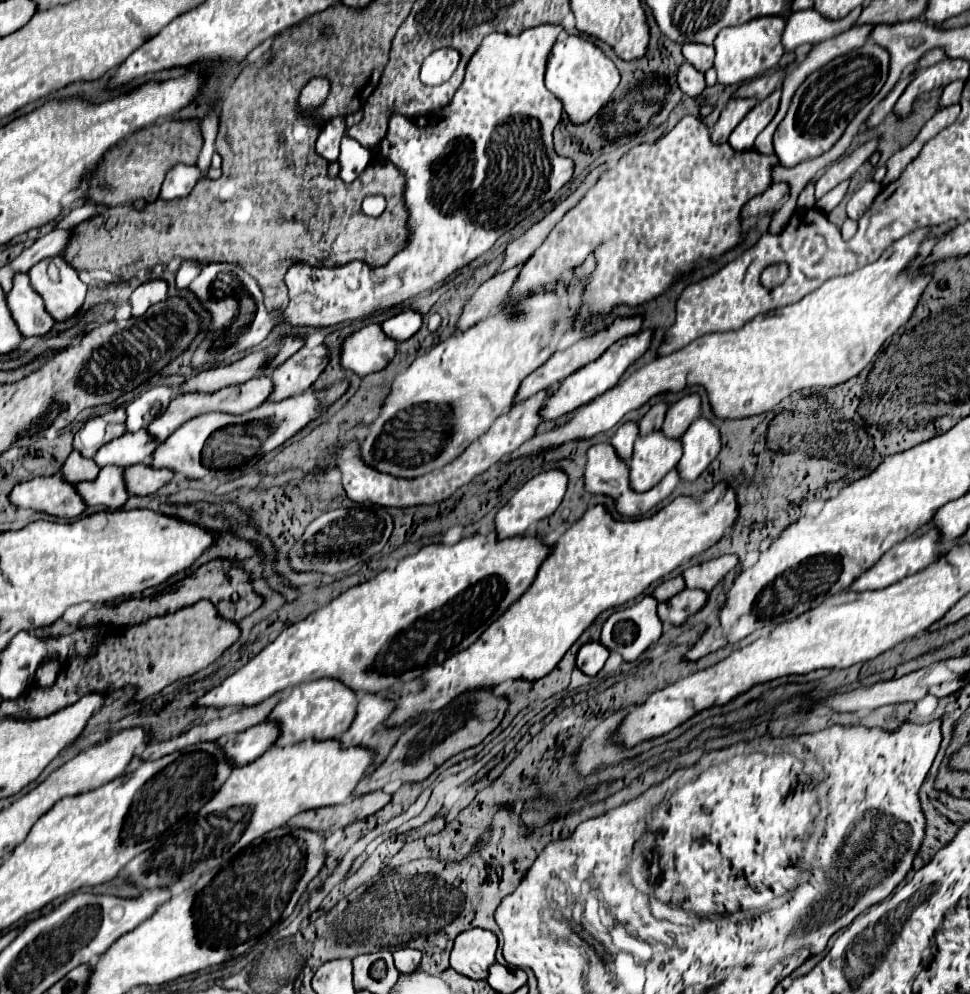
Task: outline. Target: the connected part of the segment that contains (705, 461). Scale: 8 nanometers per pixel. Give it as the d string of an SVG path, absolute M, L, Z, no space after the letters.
M698 418L682 436L682 458L676 466L682 482L694 482L718 456L720 432L706 418Z

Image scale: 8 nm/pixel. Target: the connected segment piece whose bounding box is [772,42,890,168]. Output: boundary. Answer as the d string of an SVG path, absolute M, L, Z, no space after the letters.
M868 42L860 50L848 52L834 58L830 64L822 66L818 72L812 72L794 94L786 118L778 124L774 132L774 154L780 164L792 168L802 160L816 158L830 150L836 140L842 136L850 120L880 92L888 78L890 54L886 48Z

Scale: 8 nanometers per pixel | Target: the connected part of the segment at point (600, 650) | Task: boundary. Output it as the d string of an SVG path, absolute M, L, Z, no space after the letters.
M588 642L578 650L576 666L588 676L596 676L602 670L606 658L608 658L606 646L602 646L600 642Z

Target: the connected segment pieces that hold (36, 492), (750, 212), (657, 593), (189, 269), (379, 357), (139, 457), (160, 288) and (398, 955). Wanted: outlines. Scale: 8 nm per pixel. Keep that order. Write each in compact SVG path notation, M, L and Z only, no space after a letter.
M42 476L14 486L10 492L12 504L62 518L76 518L86 510L74 484L58 476Z
M772 184L764 194L752 198L744 210L742 210L742 218L748 220L748 218L756 218L764 212L768 212L770 208L774 208L780 200L782 200L782 194L788 192L788 184Z
M674 576L674 578L668 578L668 580L660 582L660 584L654 588L652 596L654 596L658 602L666 602L666 600L670 600L672 596L676 596L678 592L682 592L684 588L686 588L686 584L682 582L682 576Z
M186 262L180 270L178 270L178 274L176 274L176 290L184 290L184 288L188 288L188 284L200 274L200 264L198 262L194 262L194 264L190 264L190 262Z
M378 324L364 326L346 338L342 346L342 366L360 378L384 370L396 354L396 340L388 338Z
M148 430L126 432L118 440L102 446L96 452L94 460L96 460L96 464L100 468L104 468L108 464L116 464L116 466L128 468L132 464L146 462L154 454L156 446L158 446L158 440L154 440L154 436L150 436Z
M150 280L140 284L130 296L132 316L142 316L150 306L166 300L166 292L168 292L168 286L164 280Z
M406 948L406 950L396 950L392 956L394 956L394 966L396 966L396 970L398 970L400 974L410 974L410 972L414 972L414 970L418 968L422 954L420 954L418 950Z

